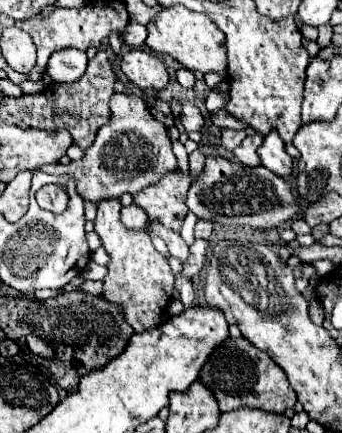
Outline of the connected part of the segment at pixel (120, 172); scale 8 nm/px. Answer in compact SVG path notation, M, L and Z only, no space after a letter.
M115 93L109 101L111 119L97 131L95 143L85 151L81 161L69 165L45 165L45 173L71 175L77 183L77 191L87 201L101 201L105 197L121 197L123 193L137 193L147 185L153 185L167 171L177 169L177 159L171 151L171 139L167 127L157 121L145 101L137 95Z

